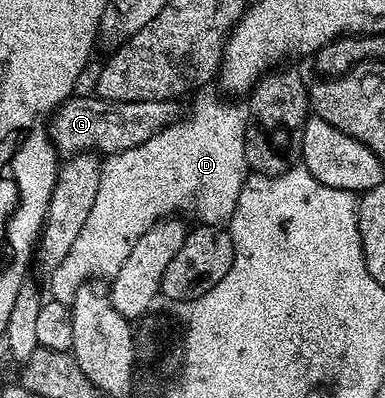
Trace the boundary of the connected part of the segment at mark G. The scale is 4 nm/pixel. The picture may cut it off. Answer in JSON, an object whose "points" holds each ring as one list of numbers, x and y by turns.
{"points":[[72,95,52,113,48,121,51,144,60,159,95,151,108,156,135,148,180,117,176,100,146,100,145,102,113,103,92,95]]}

